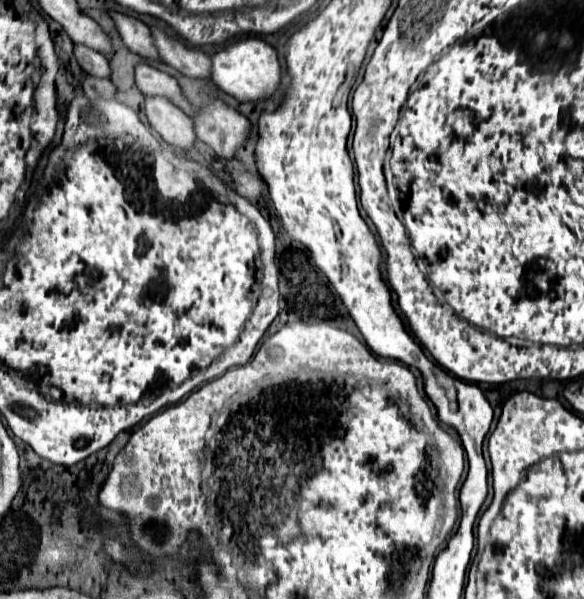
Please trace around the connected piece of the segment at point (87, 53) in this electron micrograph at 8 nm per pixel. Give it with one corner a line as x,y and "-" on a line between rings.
74,45
74,55
78,63
82,65
82,69
86,69
86,73
100,77
100,79
110,79
110,63
104,55
88,47
80,47
80,45

